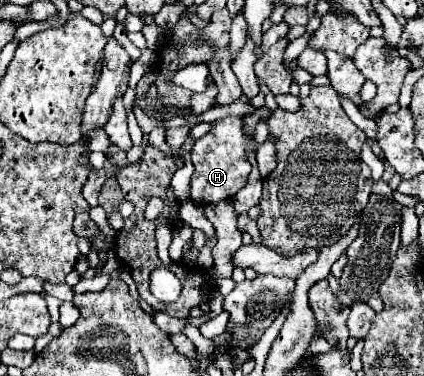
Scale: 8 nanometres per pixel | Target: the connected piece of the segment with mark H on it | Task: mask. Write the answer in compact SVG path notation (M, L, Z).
M223 117L211 123L211 131L195 141L191 149L191 161L193 161L193 177L189 187L189 199L201 207L215 205L223 199L233 197L239 189L247 185L251 163L247 159L247 151L257 151L257 143L253 137L247 137L243 131L243 117Z

